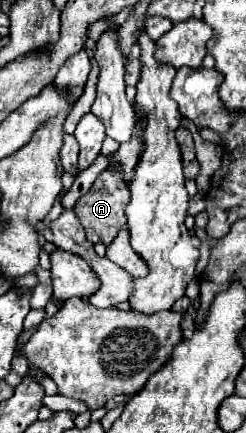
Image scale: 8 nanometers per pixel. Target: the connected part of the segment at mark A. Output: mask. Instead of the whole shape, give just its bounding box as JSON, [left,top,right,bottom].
[74,164,130,246]

